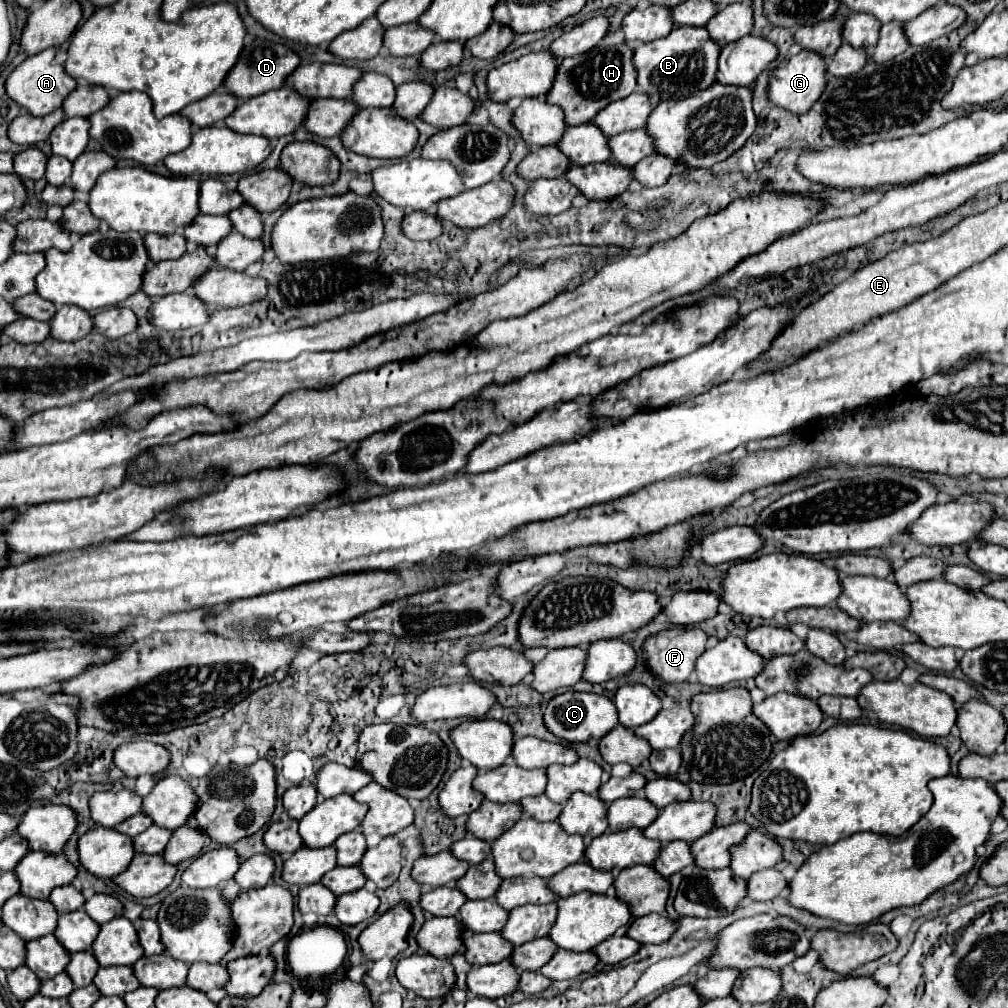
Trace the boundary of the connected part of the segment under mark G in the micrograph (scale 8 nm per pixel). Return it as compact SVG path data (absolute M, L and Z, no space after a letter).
M803 50L797 56L787 60L787 66L779 66L771 72L769 78L769 98L773 104L793 110L795 114L805 114L811 110L813 102L817 102L821 98L821 94L827 88L827 64L825 58L813 50Z

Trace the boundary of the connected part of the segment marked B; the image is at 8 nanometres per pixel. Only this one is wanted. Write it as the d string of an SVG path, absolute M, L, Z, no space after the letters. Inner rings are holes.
M675 26L669 36L635 48L633 64L639 74L637 84L645 94L649 94L649 98L653 98L653 102L685 98L697 90L709 88L715 82L719 54L719 42L715 42L705 28Z

